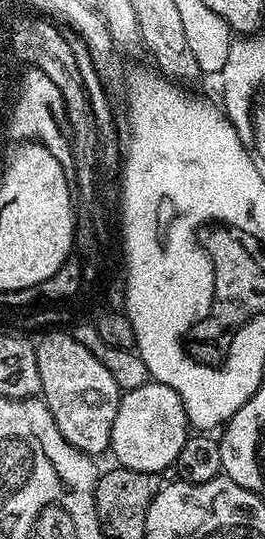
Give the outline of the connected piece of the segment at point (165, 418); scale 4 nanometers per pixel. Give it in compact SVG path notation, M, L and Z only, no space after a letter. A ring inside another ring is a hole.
M154 380L141 384L141 388L126 391L119 399L117 420L113 422L110 453L115 453L115 462L120 466L159 474L163 469L174 467L177 452L185 448L185 440L189 436L189 423L185 404L181 404L181 396Z

